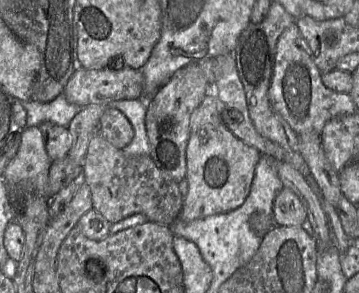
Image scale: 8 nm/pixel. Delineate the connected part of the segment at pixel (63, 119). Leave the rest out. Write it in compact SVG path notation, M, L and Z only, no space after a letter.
M63 93L50 102L29 100L22 101L21 104L27 112L26 126L32 127L38 127L43 122L52 122L67 128L71 120L82 109L68 102Z

